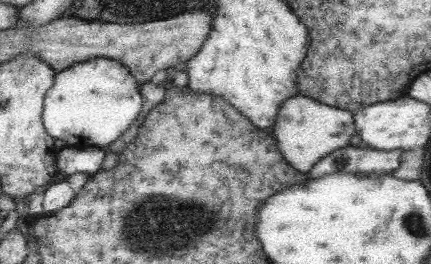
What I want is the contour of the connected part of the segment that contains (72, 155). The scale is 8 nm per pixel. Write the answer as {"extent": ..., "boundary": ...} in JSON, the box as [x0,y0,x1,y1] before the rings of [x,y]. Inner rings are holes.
{"extent":[56,145,104,175],"boundary":[[[61,145],[56,165],[66,175],[82,172],[86,175],[92,175],[99,172],[100,163],[104,158],[102,148],[89,147],[76,149],[68,145]]]}

